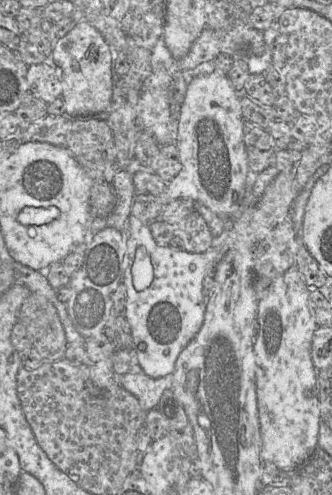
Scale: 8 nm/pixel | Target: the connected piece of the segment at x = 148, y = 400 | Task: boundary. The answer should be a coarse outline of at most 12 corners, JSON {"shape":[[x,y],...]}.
{"shape":[[137,363],[118,377],[147,412],[156,409],[171,376],[151,378]]}

